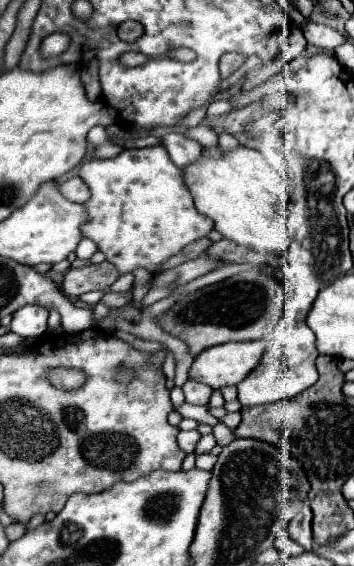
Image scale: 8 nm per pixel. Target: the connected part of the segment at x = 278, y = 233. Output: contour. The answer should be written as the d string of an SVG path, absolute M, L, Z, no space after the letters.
M219 146L217 148L209 148L207 152L201 154L201 160L183 168L185 174L185 184L191 190L191 196L195 200L195 206L199 208L201 214L209 216L215 222L215 230L221 232L223 238L239 244L239 246L247 246L255 252L269 252L275 256L281 256L287 252L289 248L289 236L287 236L287 208L285 208L285 200L289 196L287 192L287 184L281 180L281 176L277 172L273 172L267 162L263 160L263 156L257 150L251 148L237 148L229 154L225 154Z

